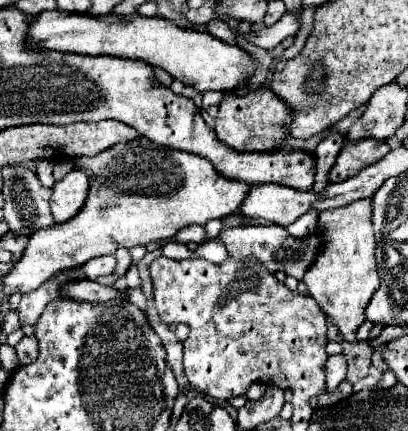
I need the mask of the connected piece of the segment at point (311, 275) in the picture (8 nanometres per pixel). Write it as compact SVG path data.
M372 198L322 212L318 218L318 238L322 240L322 246L302 280L306 282L310 296L334 320L342 338L356 342L356 330L366 320L364 310L380 286L376 238L372 230Z

